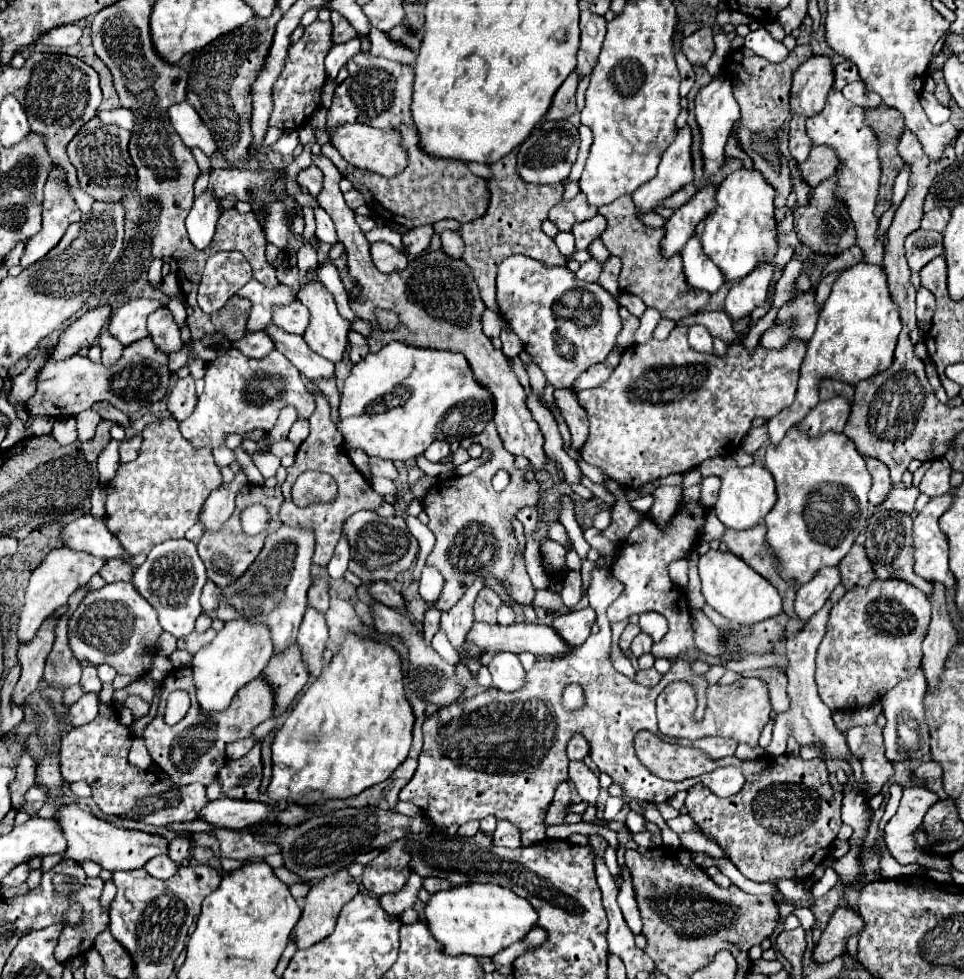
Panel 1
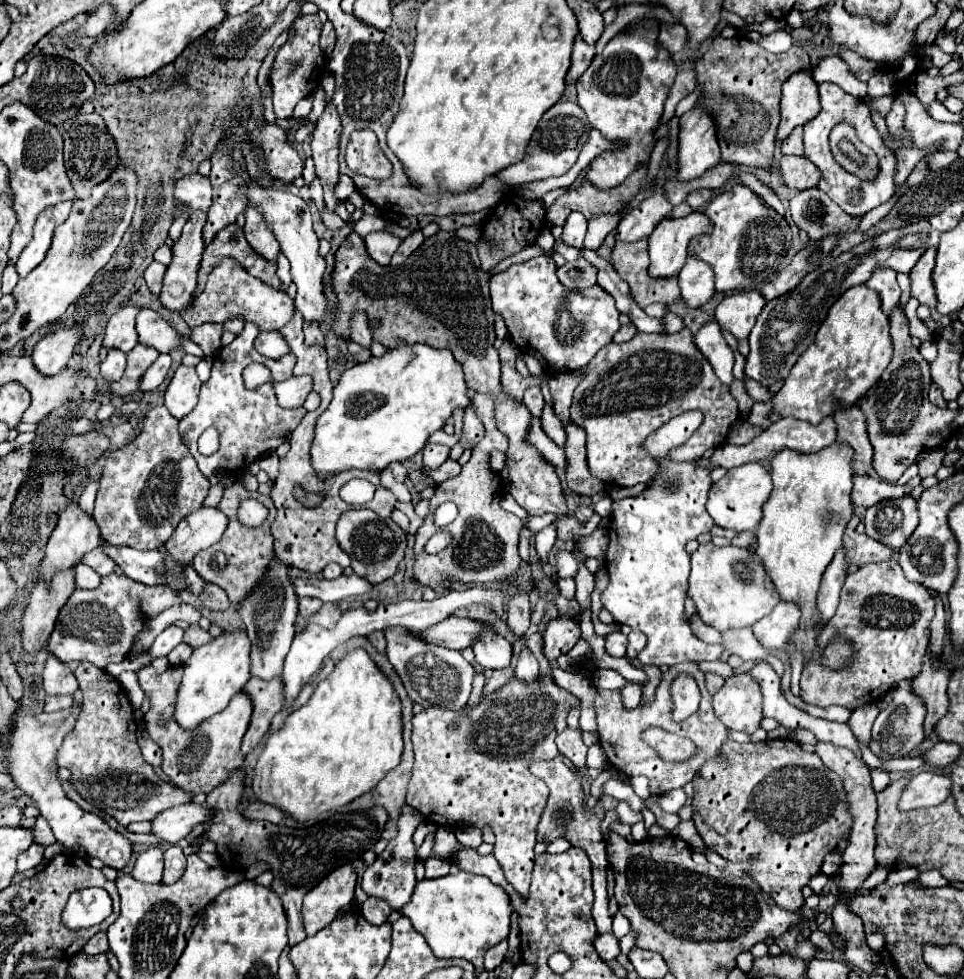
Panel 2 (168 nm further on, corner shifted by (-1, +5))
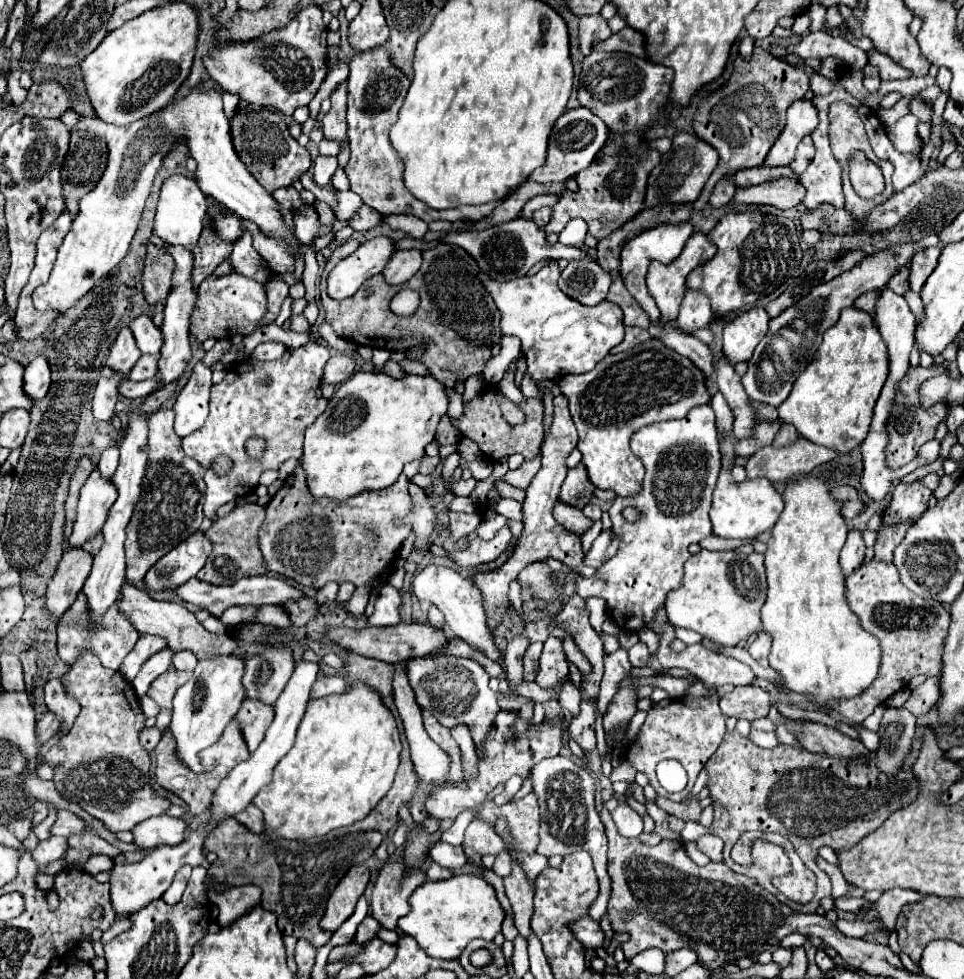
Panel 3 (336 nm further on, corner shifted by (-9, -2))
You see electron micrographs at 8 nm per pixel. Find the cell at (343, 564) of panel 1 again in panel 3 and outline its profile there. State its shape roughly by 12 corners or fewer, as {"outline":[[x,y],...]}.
{"outline":[[327,582],[317,592],[317,602],[325,604],[337,598],[339,582]]}

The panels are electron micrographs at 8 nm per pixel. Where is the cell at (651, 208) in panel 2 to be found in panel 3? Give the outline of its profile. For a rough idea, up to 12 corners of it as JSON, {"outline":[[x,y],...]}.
{"outline":[[685,222],[643,230],[621,250],[621,274],[653,322],[645,284],[651,260],[677,258],[693,234]]}

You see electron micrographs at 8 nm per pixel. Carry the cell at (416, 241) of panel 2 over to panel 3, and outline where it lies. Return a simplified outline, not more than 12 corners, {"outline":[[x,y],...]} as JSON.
{"outline":[[397,250],[385,266],[389,284],[407,282],[421,266],[421,250]]}

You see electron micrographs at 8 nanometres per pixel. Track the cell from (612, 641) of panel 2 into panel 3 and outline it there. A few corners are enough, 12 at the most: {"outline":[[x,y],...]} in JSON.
{"outline":[[627,650],[605,654],[605,674],[597,698],[605,714],[617,692],[627,678],[631,662]]}

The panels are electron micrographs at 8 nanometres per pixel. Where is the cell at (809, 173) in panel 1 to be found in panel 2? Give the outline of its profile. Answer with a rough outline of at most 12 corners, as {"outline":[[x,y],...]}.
{"outline":[[783,157],[783,183],[797,191],[819,183],[819,169],[805,157]]}

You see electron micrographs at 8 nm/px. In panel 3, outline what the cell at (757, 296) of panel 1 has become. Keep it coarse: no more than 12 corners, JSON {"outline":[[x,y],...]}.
{"outline":[[751,308],[725,322],[723,352],[749,360],[767,334],[769,314]]}

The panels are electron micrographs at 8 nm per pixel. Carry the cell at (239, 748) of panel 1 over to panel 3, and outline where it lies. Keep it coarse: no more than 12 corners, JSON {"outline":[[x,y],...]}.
{"outline":[[243,700],[235,720],[249,752],[265,738],[273,706]]}

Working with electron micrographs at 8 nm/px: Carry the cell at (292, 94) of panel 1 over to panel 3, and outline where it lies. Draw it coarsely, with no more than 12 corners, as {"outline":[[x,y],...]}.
{"outline":[[309,6],[283,30],[205,58],[223,90],[291,116],[327,74]]}

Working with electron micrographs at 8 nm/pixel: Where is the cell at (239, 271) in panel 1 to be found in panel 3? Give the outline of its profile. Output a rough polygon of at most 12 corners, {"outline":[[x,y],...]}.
{"outline":[[241,274],[203,280],[191,334],[251,334],[267,314],[263,286]]}

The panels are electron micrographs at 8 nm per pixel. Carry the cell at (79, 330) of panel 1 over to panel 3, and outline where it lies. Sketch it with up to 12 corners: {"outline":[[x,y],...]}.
{"outline":[[37,356],[25,368],[25,390],[39,400],[49,392],[51,366]]}

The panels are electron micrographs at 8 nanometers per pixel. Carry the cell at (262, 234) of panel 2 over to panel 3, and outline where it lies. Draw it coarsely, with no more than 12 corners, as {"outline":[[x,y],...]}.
{"outline":[[269,272],[265,280],[269,312],[261,324],[271,324],[289,294],[289,284]]}

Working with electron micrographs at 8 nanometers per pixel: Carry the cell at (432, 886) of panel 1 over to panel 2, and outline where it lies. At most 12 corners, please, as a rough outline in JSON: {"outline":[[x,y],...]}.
{"outline":[[437,857],[425,859],[425,877],[441,877],[453,867]]}

